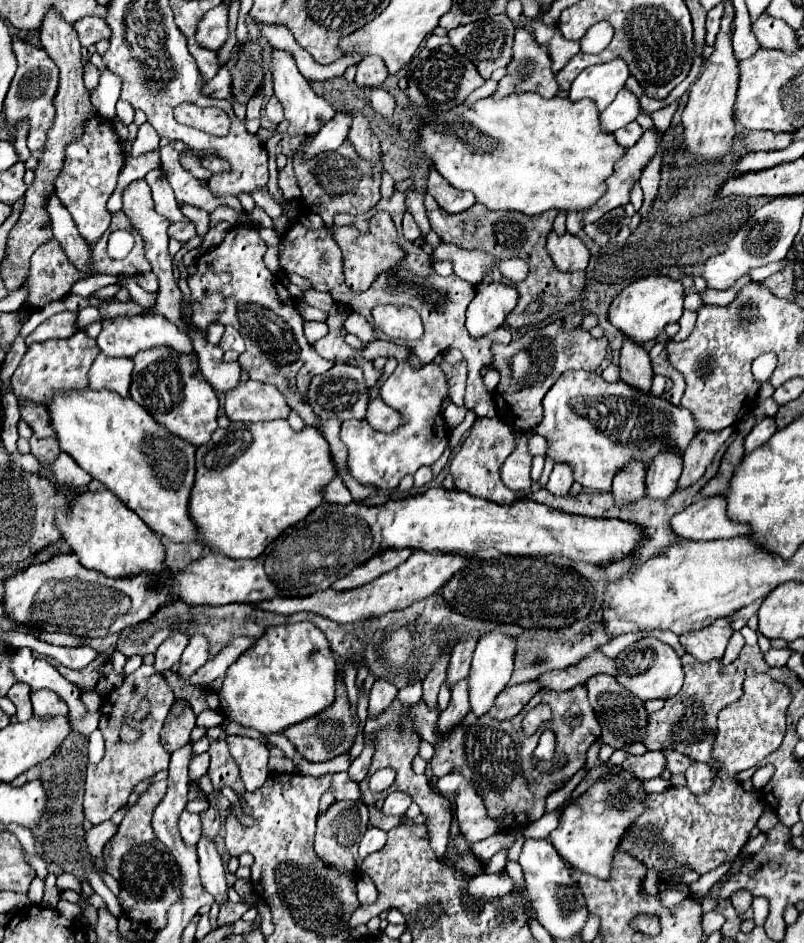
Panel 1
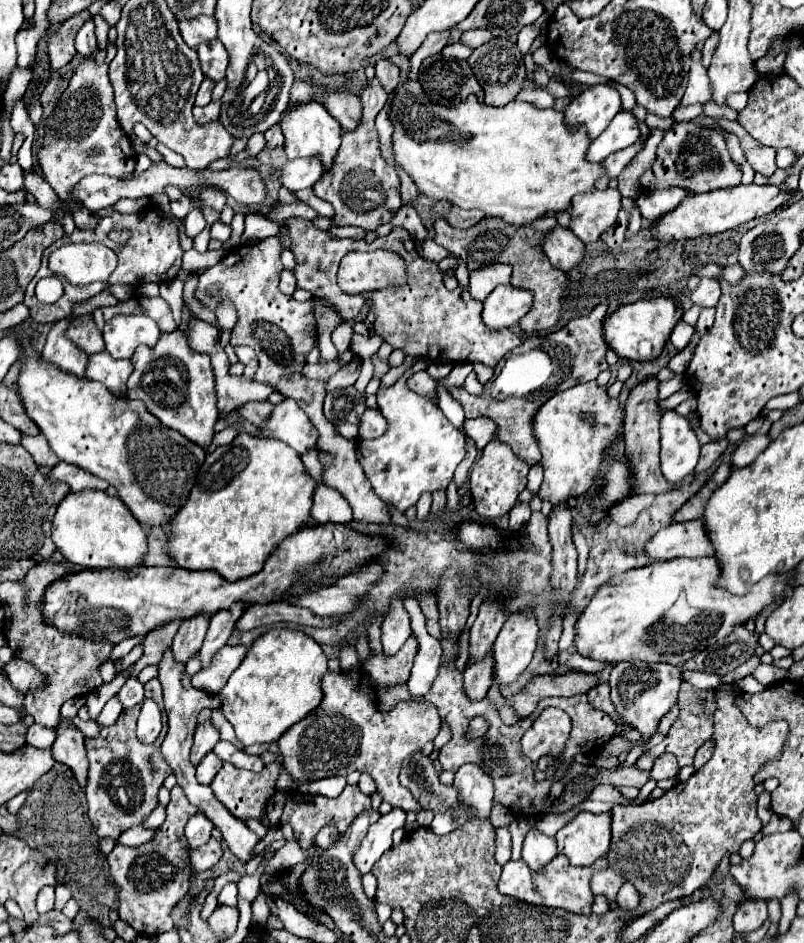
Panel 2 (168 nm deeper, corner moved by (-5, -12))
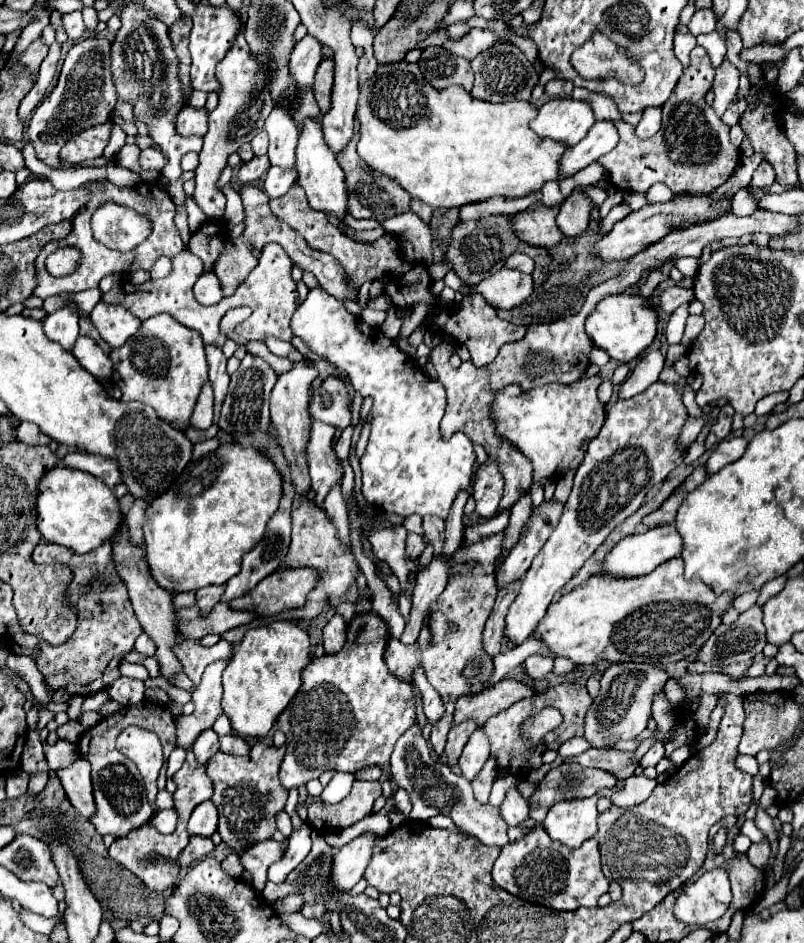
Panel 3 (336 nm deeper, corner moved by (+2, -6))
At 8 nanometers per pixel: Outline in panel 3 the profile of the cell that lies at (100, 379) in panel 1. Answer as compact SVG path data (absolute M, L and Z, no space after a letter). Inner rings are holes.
M78 336L72 354L76 356L76 360L80 362L80 366L84 370L88 370L92 376L96 376L98 380L106 380L112 374L112 362L110 358L102 352L102 348L86 336Z

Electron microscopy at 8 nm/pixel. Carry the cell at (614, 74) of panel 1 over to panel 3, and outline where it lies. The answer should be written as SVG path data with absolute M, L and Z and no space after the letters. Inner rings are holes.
M556 98L538 108L538 116L530 126L540 138L574 146L588 134L594 122L596 118L590 104L572 98Z

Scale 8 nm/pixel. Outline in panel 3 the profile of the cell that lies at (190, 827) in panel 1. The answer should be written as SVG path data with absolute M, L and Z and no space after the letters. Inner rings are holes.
M212 800L198 804L188 820L188 834L196 836L212 836L218 826L218 810Z

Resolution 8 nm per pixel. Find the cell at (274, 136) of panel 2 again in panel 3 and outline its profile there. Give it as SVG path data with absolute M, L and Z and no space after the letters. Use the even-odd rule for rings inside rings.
M264 130L260 134L256 134L256 138L252 140L252 148L256 156L264 156L268 152L268 136L264 134Z

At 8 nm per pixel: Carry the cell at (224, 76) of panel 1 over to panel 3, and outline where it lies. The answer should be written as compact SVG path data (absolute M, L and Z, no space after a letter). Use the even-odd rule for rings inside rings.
M186 106L176 116L174 126L182 136L204 136L208 132L208 114L204 108L194 110L192 106Z

